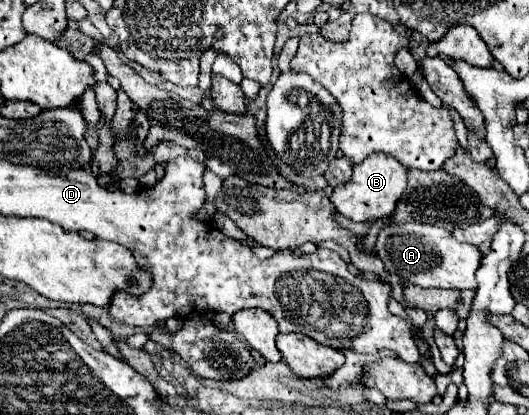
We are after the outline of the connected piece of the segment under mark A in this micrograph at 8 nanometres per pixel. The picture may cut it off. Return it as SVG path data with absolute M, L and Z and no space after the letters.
M391 222L377 238L377 254L391 274L407 278L423 288L477 288L475 272L481 266L481 250L473 244L457 242L447 230L429 224L395 224Z

